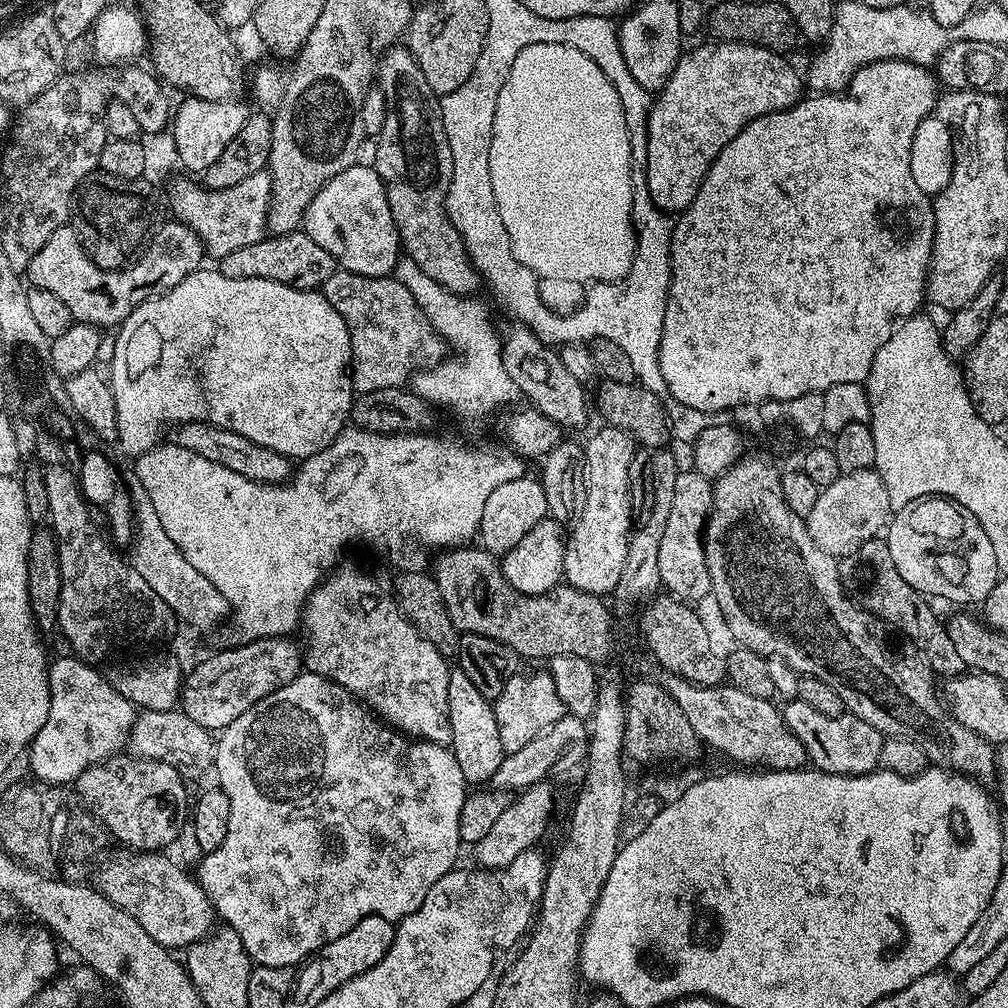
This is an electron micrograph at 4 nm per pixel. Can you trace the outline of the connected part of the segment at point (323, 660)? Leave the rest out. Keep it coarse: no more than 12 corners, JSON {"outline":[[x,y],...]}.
{"outline":[[356,568],[302,613],[302,660],[451,745],[449,661]]}

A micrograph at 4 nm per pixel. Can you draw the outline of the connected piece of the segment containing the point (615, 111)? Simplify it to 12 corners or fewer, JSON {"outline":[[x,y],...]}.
{"outline":[[594,60],[510,66],[490,186],[540,308],[640,256],[636,144]]}

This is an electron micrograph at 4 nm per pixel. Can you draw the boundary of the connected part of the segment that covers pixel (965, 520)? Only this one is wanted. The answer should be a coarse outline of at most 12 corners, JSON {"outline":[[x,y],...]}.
{"outline":[[947,496],[899,509],[886,539],[925,598],[979,605],[1002,575]]}

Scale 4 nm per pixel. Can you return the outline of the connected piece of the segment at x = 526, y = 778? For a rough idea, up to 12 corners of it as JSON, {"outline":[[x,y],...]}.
{"outline":[[566,714],[507,753],[491,787],[516,794],[587,757],[589,725]]}

